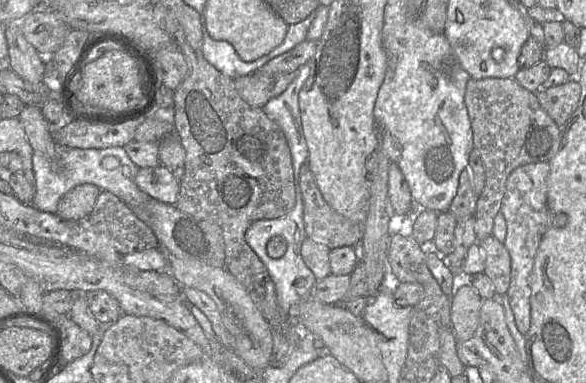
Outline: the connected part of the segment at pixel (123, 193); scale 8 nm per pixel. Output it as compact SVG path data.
M60 147L59 154L62 170L54 171L44 157L33 152L32 167L35 177L35 194L32 205L40 211L56 214L60 199L74 187L85 183L95 184L101 190L113 193L129 207L136 207L153 199L136 185L135 177L139 167L129 158L124 147L105 149Z

